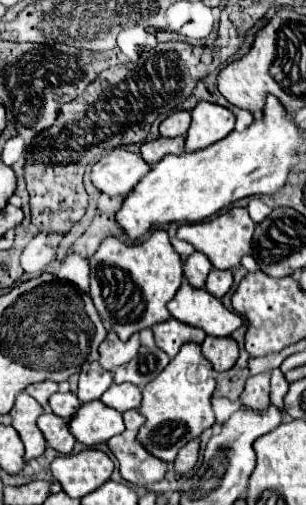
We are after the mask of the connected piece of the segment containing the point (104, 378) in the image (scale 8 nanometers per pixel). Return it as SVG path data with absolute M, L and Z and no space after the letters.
M96 367L88 373L80 373L80 381L78 381L78 399L82 403L90 403L90 401L96 401L102 397L102 393L112 385L112 373L102 369L102 367Z

